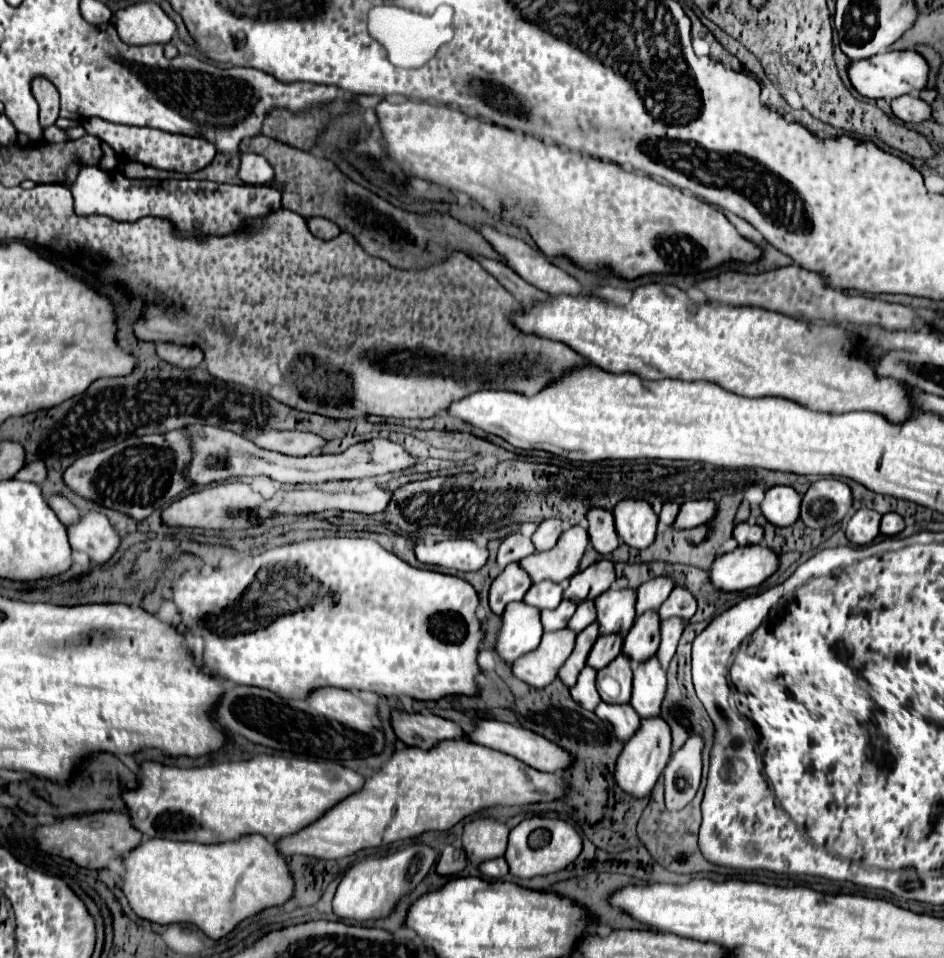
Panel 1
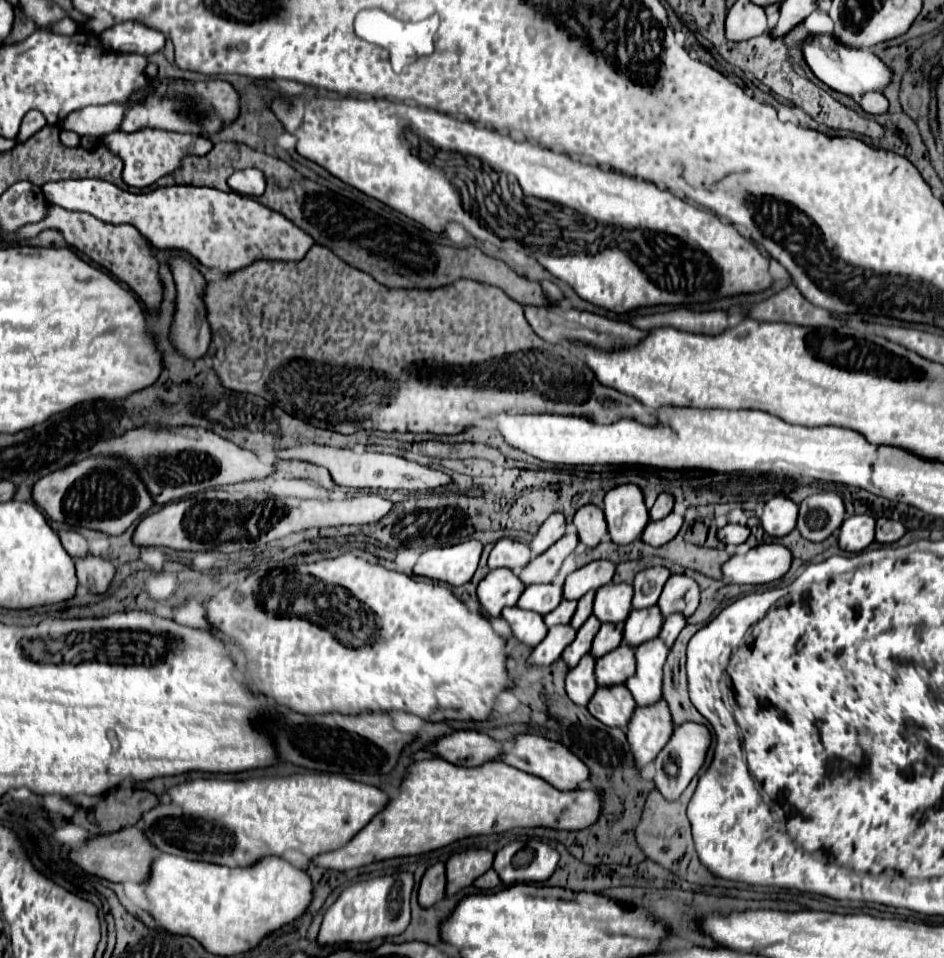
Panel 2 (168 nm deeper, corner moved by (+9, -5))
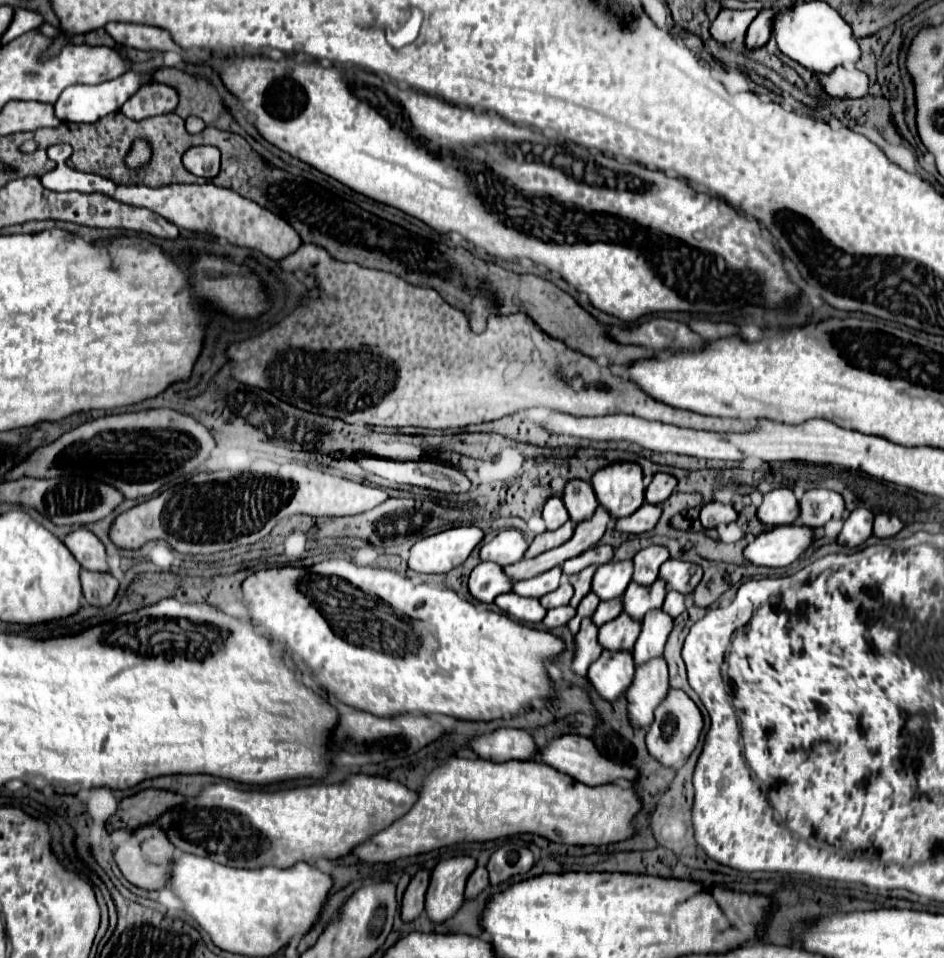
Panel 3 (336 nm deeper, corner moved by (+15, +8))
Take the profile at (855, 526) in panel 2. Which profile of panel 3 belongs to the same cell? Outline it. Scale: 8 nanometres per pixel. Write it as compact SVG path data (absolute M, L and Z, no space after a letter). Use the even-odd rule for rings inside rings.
M857 507L845 519L843 529L837 537L837 543L847 545L847 547L857 547L869 539L871 531L873 531L873 513L869 509Z

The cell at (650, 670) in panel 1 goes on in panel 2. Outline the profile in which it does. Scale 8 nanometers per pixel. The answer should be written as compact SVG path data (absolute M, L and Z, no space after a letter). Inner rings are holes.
M661 638L643 642L637 648L637 672L625 682L631 690L637 706L649 706L661 698L663 682L663 664L669 654L669 648Z

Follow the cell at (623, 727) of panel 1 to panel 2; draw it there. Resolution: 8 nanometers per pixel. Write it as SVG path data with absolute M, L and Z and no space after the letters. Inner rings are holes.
M625 684L613 686L611 690L603 690L603 686L599 686L587 708L605 726L625 728L635 710L635 700Z

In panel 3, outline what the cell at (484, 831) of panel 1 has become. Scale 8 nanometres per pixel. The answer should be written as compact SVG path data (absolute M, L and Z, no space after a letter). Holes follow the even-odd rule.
M449 857L437 863L437 867L431 873L431 885L427 889L427 915L431 921L445 921L463 903L463 891L465 881L469 873L475 869L473 857Z

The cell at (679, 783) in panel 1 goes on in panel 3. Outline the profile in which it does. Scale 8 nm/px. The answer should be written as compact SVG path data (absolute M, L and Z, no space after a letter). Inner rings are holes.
M671 689L665 701L655 711L655 721L645 737L647 749L651 757L657 759L663 767L675 767L681 759L687 759L693 753L701 729L703 729L703 717L699 707L685 693L677 693L677 689Z

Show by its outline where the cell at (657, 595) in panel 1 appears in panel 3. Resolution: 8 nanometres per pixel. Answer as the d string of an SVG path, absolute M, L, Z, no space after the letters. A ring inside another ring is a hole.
M653 545L653 547L641 549L633 557L633 565L635 565L633 581L639 583L639 585L643 585L643 587L649 587L657 579L661 563L665 563L667 559L669 559L669 551L665 547Z

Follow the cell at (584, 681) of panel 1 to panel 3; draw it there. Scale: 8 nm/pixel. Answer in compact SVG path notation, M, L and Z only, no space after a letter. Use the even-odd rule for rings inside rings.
M585 619L579 633L575 635L575 655L571 661L571 671L577 677L585 677L589 665L601 655L601 651L601 645L597 645L597 627L591 619Z

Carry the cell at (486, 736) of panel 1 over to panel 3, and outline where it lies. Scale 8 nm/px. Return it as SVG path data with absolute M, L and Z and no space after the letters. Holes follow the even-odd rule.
M561 735L539 747L537 755L533 757L535 761L541 761L545 765L551 765L553 769L573 777L575 781L581 781L585 785L603 785L605 781L615 781L615 779L629 779L633 781L633 769L627 765L613 765L613 761L605 761L601 753L597 753L593 741L581 735Z

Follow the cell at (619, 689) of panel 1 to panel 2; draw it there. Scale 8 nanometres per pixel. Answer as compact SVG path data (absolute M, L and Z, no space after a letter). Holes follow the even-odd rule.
M621 642L621 646L617 646L611 654L599 658L595 666L599 686L623 684L631 678L631 674L635 674L635 650L625 646L625 642Z

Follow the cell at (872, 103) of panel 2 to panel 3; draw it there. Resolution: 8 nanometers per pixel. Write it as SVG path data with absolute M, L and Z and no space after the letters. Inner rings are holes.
M841 67L821 77L825 91L831 97L865 97L869 89L869 77L855 67Z

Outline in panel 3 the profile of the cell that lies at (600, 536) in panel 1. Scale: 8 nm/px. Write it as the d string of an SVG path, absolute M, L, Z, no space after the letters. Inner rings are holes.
M579 479L569 481L565 485L563 503L565 503L573 523L581 523L581 521L589 519L599 507L599 501L595 497L593 487L587 481L579 481Z

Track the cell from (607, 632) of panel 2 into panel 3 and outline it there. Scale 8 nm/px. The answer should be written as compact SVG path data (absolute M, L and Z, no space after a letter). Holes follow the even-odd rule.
M613 599L613 601L601 601L599 607L597 607L597 611L593 613L591 621L593 621L597 627L601 627L601 625L605 625L607 621L617 619L621 611L623 611L623 603L621 603L619 599Z

